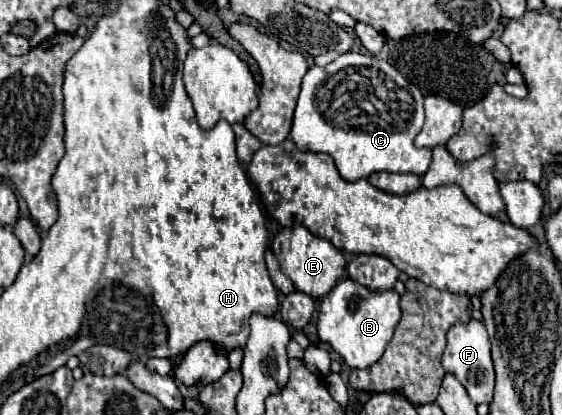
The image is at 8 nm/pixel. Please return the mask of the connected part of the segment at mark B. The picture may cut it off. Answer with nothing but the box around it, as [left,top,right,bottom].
[318,278,400,368]

